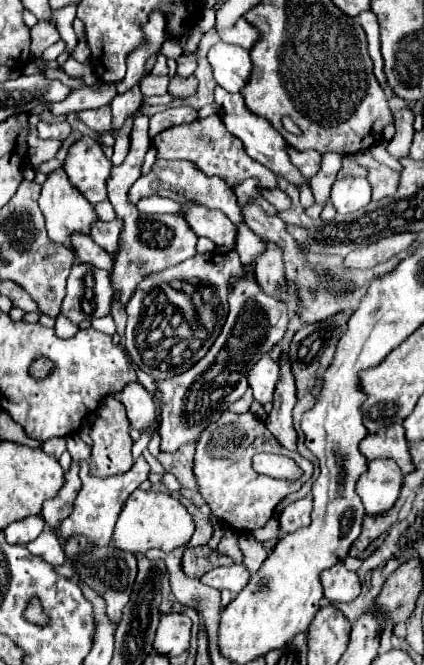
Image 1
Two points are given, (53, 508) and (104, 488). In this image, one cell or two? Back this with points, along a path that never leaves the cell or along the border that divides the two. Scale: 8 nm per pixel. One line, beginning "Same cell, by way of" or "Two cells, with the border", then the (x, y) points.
Two cells, with the border (56, 531), (56, 527), (72, 514), (76, 497), (82, 488), (79, 464), (77, 464), (77, 461), (73, 461)

